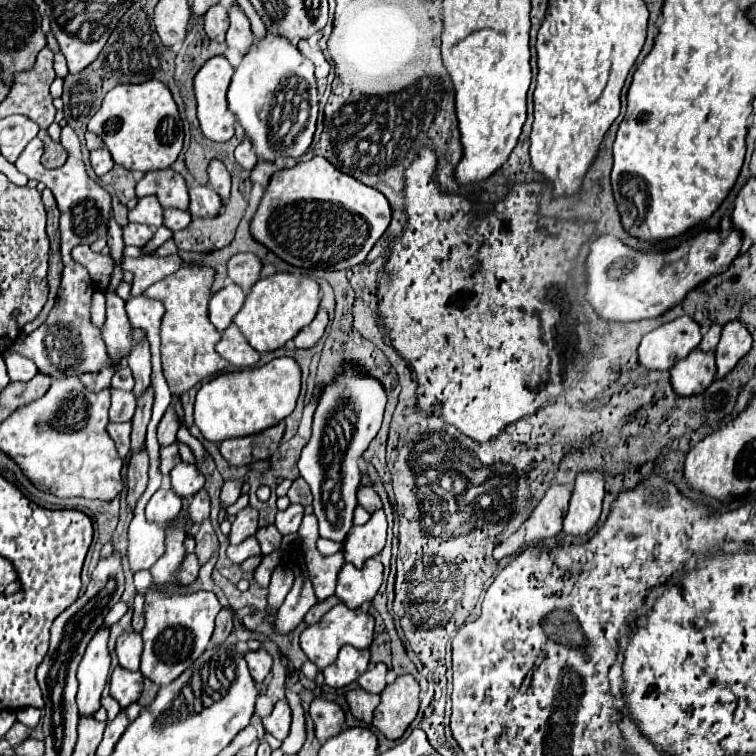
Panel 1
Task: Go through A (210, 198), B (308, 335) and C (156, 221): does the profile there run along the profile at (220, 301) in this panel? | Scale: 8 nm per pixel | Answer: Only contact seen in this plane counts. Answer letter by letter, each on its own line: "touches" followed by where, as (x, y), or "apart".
A: apart
B: apart
C: apart

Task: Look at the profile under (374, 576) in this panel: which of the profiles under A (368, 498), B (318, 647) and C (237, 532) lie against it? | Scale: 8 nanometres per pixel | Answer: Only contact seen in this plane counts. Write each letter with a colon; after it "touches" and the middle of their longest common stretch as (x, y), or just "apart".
A: apart
B: touches (348, 606)
C: apart

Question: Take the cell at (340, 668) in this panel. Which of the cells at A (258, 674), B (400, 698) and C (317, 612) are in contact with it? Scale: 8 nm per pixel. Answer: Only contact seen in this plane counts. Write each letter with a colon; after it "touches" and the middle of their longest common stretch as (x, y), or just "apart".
A: apart
B: apart
C: apart

